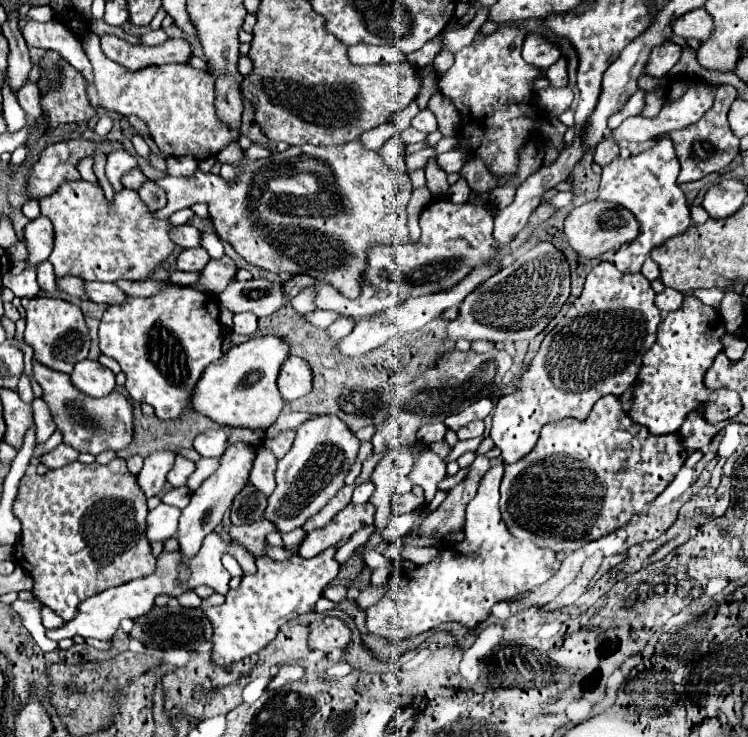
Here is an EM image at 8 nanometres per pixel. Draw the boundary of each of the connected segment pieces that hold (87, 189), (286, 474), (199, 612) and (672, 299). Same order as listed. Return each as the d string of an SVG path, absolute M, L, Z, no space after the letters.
M78 180L66 182L52 196L38 198L38 204L54 224L54 250L48 260L58 278L74 274L82 280L102 282L144 280L174 250L168 238L170 222L156 220L134 190L124 188L114 196L114 204L108 204L98 186Z
M318 414L306 420L296 430L296 440L290 452L278 462L276 490L268 498L264 516L278 526L278 532L290 532L302 526L308 518L320 512L320 508L324 508L332 496L340 492L344 478L356 460L358 448L360 440L340 418L332 414Z
M170 598L168 606L164 608L154 606L148 614L136 618L130 636L134 636L146 648L152 648L152 650L162 650L162 652L170 648L194 650L198 644L204 644L212 638L212 624L208 624L208 618L204 616L202 608L184 608L178 604L176 598Z
M664 288L664 292L660 292L656 296L656 306L660 310L664 310L664 312L672 312L672 310L680 308L682 300L684 300L684 294L682 292L676 292L674 288Z

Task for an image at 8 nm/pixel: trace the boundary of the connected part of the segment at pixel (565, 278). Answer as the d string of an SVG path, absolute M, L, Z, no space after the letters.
M540 242L516 262L502 268L498 274L490 276L472 290L460 306L458 318L448 322L446 340L458 342L460 338L468 342L488 340L488 342L518 342L532 340L538 336L548 322L560 312L570 296L570 268L562 252L550 242Z

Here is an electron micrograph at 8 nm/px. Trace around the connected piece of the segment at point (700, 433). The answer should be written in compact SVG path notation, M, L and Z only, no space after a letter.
M696 408L696 412L686 416L686 420L680 426L678 434L682 436L682 442L684 442L686 450L702 450L702 448L706 448L710 444L714 434L718 434L724 426L726 426L726 422L708 424L704 420L704 414L700 412L700 408Z

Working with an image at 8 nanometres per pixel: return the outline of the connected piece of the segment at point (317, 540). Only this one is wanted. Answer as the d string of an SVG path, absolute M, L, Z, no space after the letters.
M370 502L360 504L360 506L348 504L344 510L340 510L334 516L334 520L330 524L326 524L320 530L310 532L308 538L304 540L304 544L300 546L298 554L304 558L312 558L312 556L324 552L324 548L350 540L352 534L360 532L364 526L374 524L374 514L376 514L376 506Z

